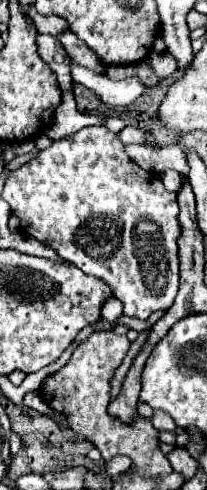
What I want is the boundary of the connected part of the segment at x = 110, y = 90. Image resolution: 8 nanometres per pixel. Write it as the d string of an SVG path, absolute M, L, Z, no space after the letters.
M72 64L72 80L94 90L100 100L110 106L130 106L146 90L146 84L138 76L110 80L106 74L94 74L92 70L76 64Z

